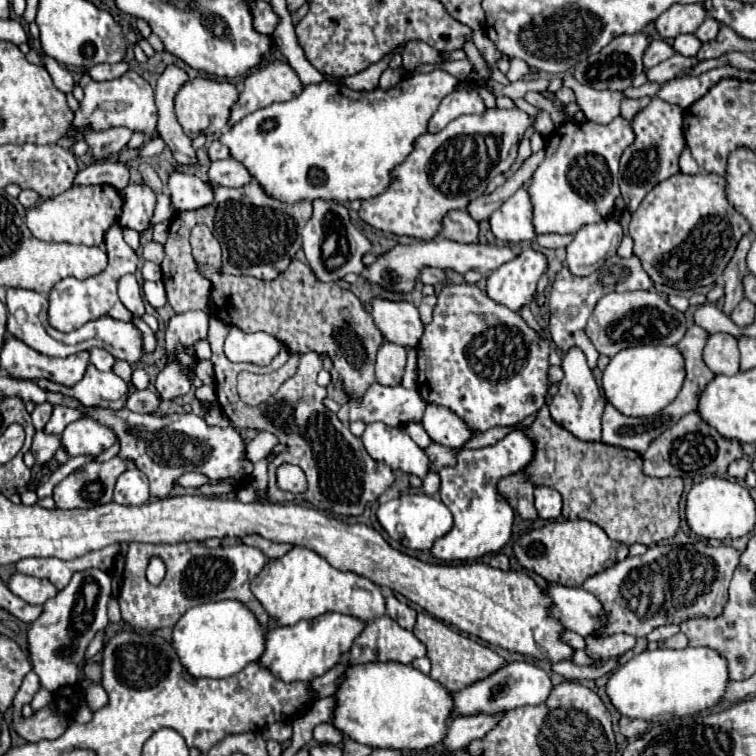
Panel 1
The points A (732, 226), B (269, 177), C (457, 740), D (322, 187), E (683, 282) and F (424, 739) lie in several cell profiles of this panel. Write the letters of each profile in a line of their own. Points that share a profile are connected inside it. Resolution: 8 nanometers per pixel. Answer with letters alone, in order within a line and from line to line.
A E
B D
C
F

